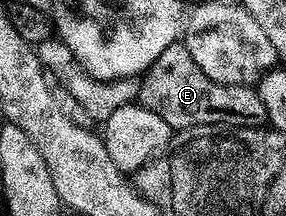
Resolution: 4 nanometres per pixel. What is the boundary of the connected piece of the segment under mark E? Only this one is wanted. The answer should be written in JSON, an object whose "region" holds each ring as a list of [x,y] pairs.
{"region":[[[182,42],[166,46],[140,82],[138,103],[146,110],[154,110],[173,130],[199,124],[224,124],[227,128],[262,128],[268,124],[266,106],[255,87],[214,82],[214,78],[202,74],[198,62],[190,58],[190,50]]]}

